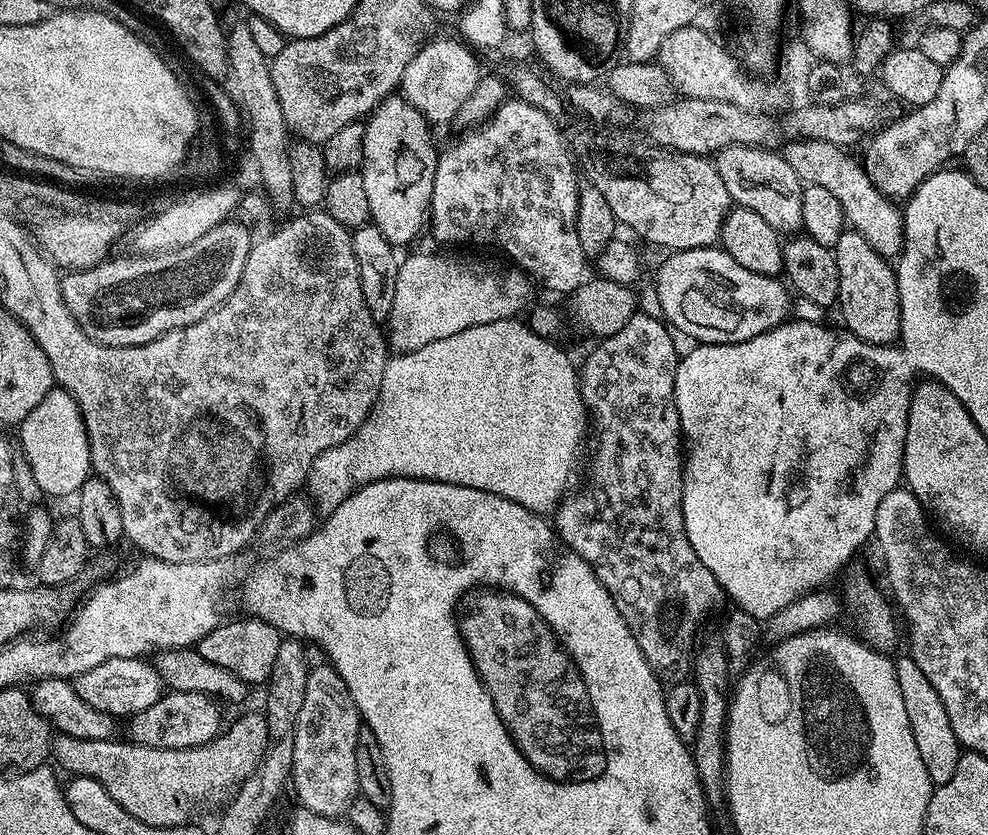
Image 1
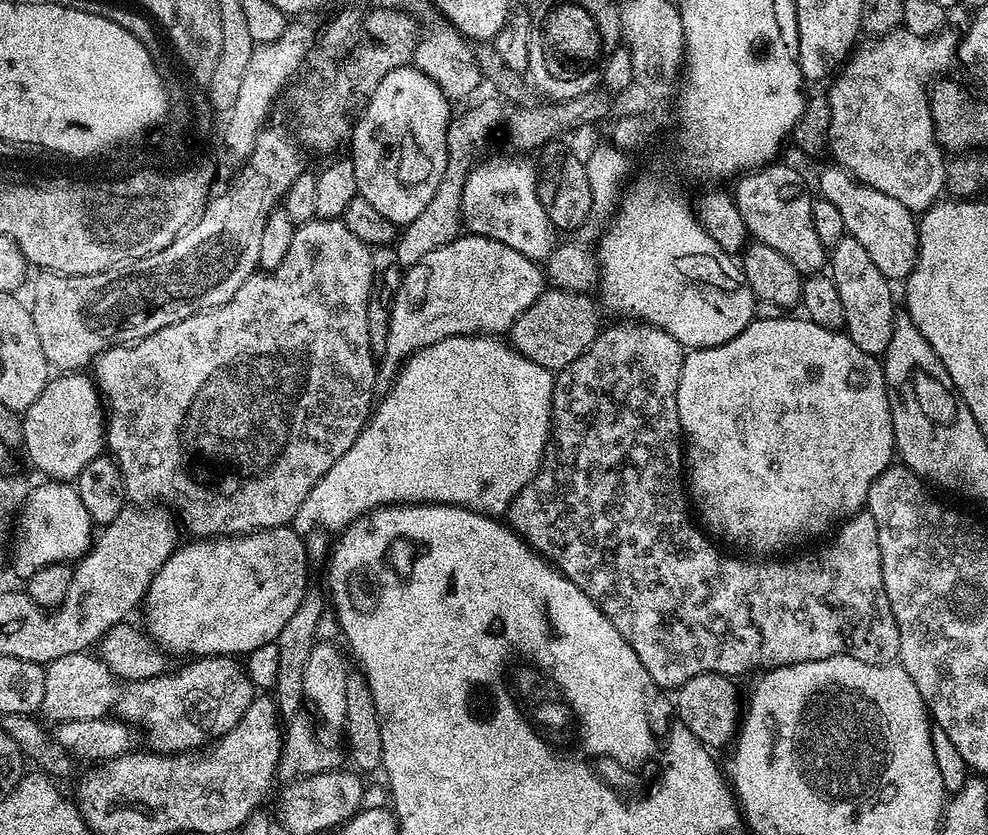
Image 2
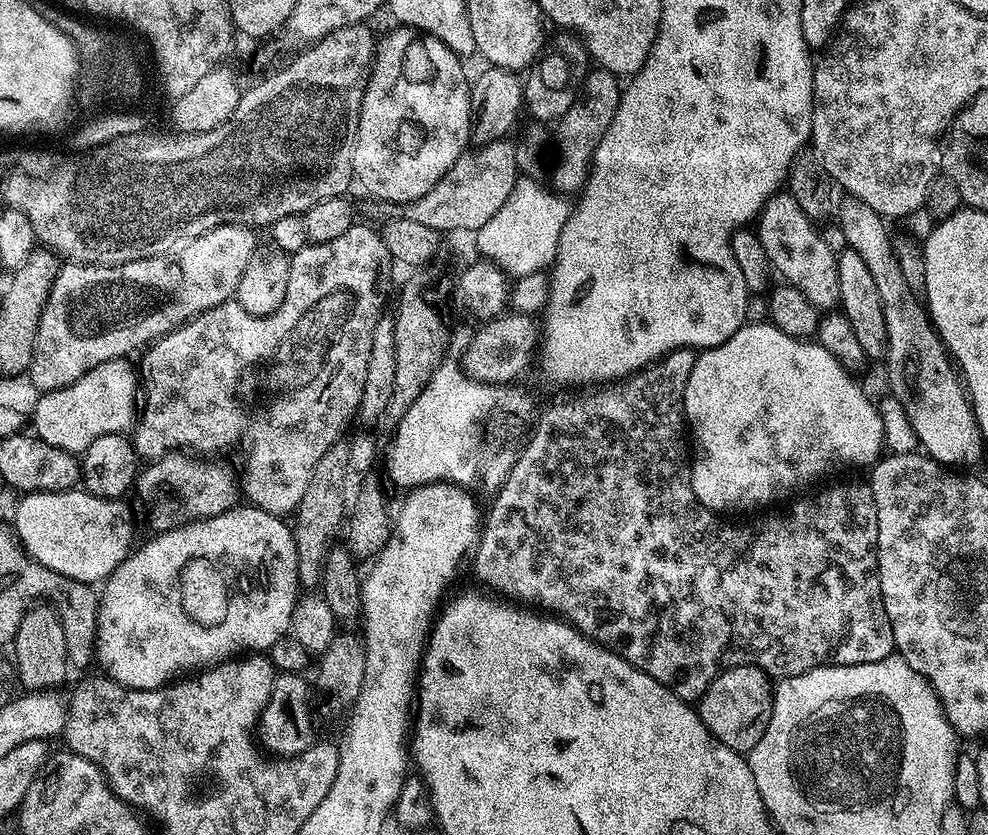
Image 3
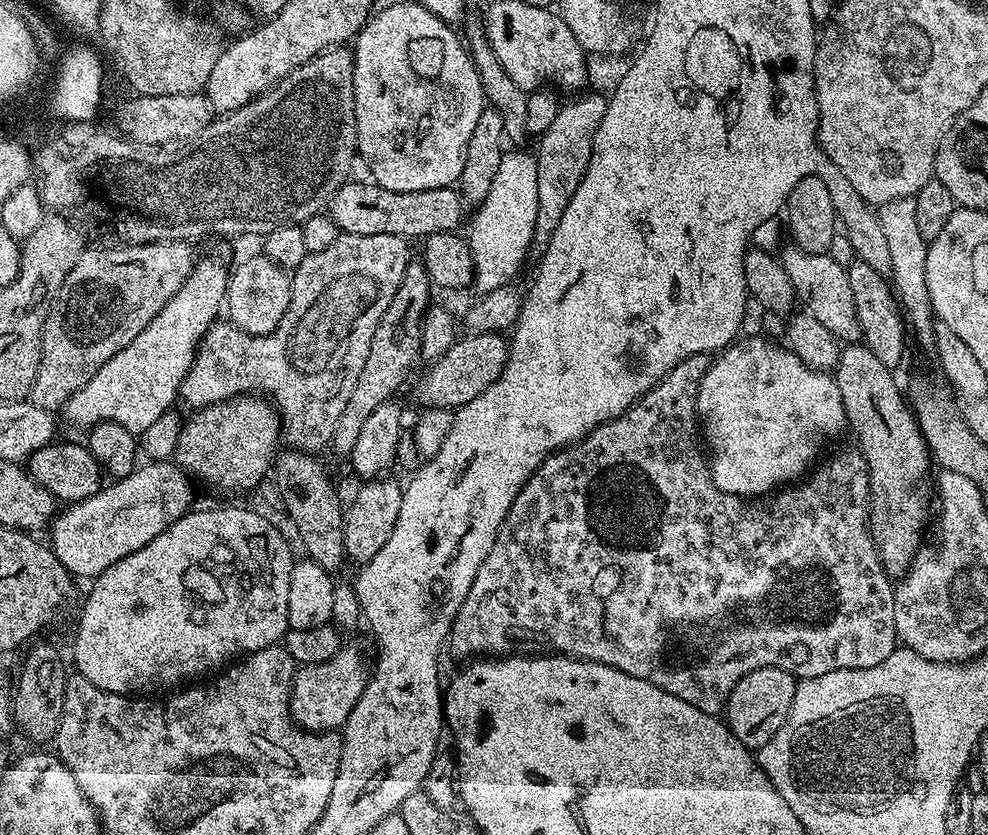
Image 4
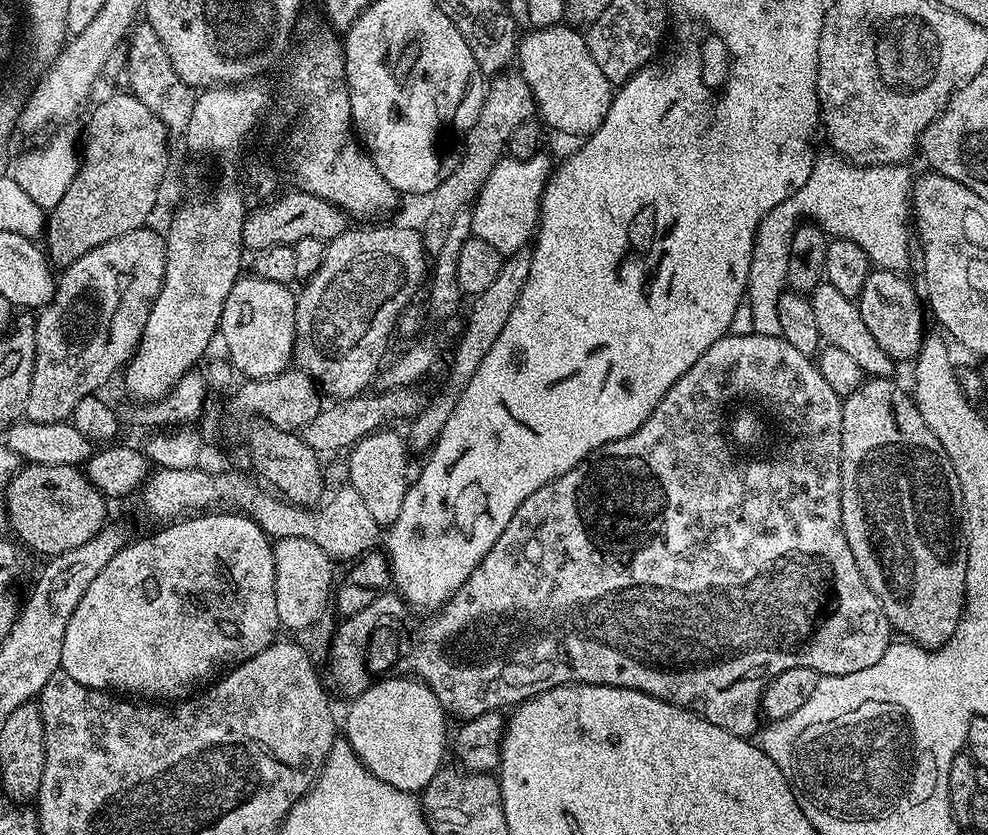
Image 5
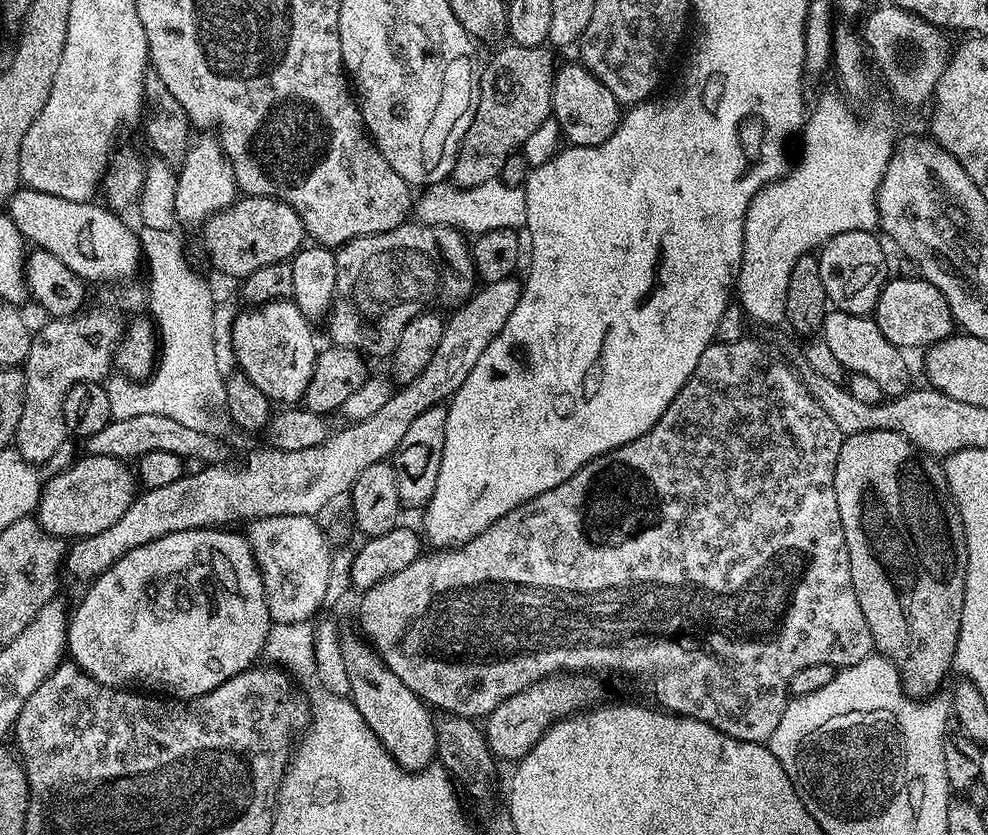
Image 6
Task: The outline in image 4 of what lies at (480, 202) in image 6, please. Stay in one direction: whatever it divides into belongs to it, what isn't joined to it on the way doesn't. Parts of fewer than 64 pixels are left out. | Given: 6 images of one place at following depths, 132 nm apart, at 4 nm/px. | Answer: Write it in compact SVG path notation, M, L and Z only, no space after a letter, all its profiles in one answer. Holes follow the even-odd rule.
M505 151L502 162L498 166L498 174L494 174L494 182L490 182L490 194L475 209L472 216L472 225L466 231L468 248L472 251L476 279L474 288L477 293L483 294L490 290L498 290L504 284L511 284L517 278L520 267L528 260L528 247L534 238L534 220L538 218L538 166L536 157L531 151Z

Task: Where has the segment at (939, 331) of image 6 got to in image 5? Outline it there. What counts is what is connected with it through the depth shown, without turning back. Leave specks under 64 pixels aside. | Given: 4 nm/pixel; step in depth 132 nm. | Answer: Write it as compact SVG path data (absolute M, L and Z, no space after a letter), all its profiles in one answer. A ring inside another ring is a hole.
M869 271L858 297L860 313L866 321L866 327L870 330L870 334L874 334L878 346L882 346L886 354L890 354L893 362L915 361L926 335L925 309L922 307L921 297L920 300L916 297L915 286L907 280L908 278L899 272Z

